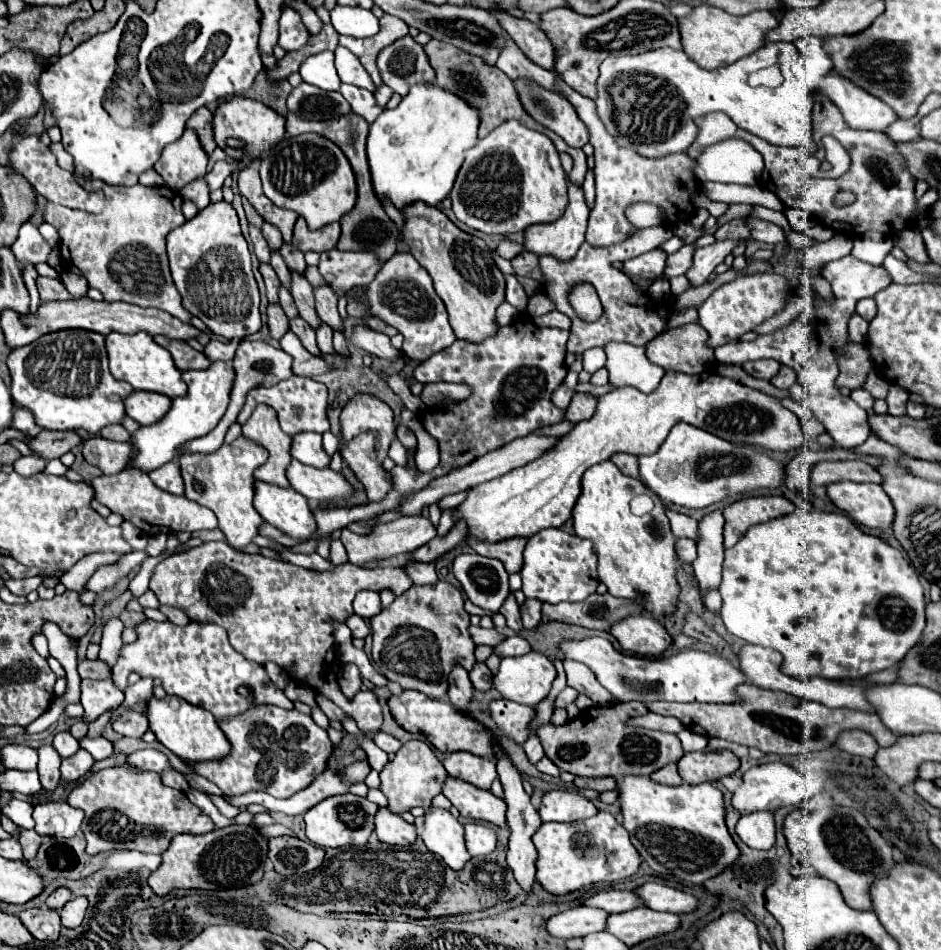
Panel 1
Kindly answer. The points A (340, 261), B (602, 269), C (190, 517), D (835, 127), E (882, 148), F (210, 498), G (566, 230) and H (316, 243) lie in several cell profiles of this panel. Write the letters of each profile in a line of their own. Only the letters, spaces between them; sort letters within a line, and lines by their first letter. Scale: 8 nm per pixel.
A
B
C
D E
F
G
H

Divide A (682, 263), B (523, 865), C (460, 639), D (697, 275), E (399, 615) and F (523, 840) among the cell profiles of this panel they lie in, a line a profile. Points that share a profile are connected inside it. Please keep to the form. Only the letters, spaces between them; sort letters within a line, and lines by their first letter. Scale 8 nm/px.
A
B F
C E
D

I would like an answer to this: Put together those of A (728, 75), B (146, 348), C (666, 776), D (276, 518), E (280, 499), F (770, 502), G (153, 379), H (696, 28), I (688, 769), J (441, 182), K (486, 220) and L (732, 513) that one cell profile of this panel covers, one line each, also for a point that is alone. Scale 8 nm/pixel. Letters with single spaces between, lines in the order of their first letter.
A
B G
C
D E
F L
H
I
J
K

